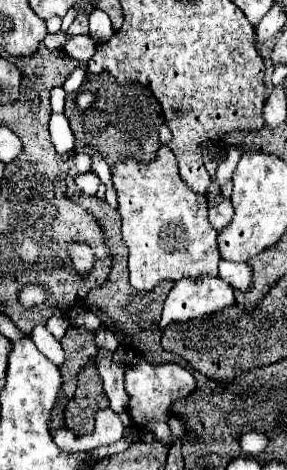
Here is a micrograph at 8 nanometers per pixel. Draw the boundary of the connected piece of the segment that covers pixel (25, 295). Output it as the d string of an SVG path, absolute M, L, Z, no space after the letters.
M25 285L25 289L21 289L19 293L19 301L23 307L35 307L39 303L45 303L45 289L41 285Z

